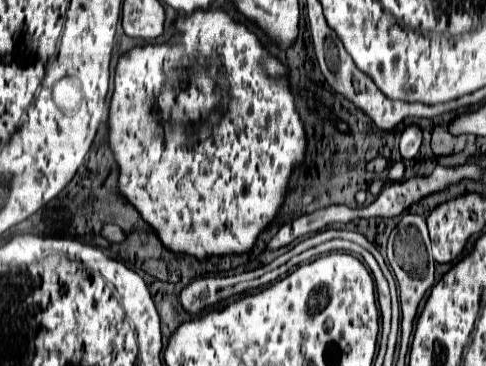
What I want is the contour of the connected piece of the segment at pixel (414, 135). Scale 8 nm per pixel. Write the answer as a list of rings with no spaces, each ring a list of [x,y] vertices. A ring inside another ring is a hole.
[[[409,125],[405,127],[403,135],[401,135],[401,143],[399,143],[399,151],[403,159],[413,159],[421,147],[423,141],[423,133],[419,125]]]

